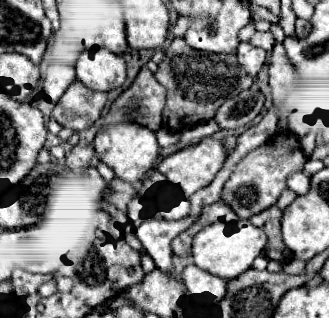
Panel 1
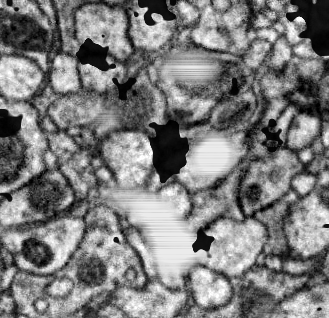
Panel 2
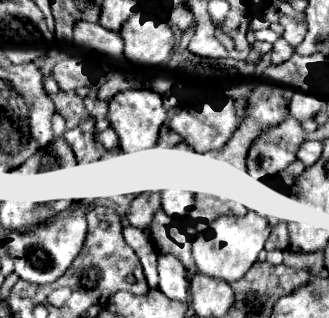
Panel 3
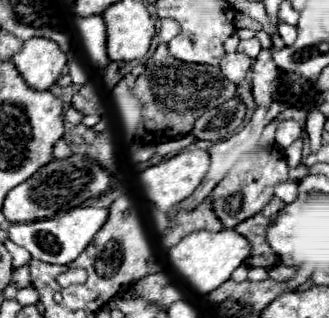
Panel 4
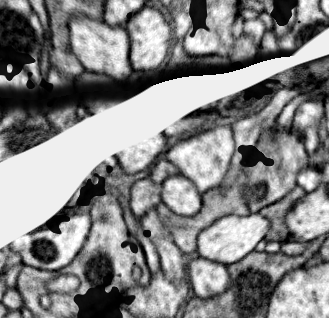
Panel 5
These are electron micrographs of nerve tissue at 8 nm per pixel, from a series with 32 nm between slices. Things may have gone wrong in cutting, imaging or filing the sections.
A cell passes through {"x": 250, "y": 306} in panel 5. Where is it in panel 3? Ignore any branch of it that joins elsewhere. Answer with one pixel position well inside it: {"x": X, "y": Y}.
{"x": 258, "y": 291}

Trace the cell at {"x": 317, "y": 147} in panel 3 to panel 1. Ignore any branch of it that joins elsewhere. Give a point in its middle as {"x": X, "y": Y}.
{"x": 301, "y": 185}

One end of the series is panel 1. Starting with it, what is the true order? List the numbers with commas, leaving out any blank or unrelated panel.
1, 4, 5, 2, 3

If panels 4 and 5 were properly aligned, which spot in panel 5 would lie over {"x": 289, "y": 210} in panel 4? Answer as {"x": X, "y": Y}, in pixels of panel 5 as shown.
{"x": 308, "y": 198}

